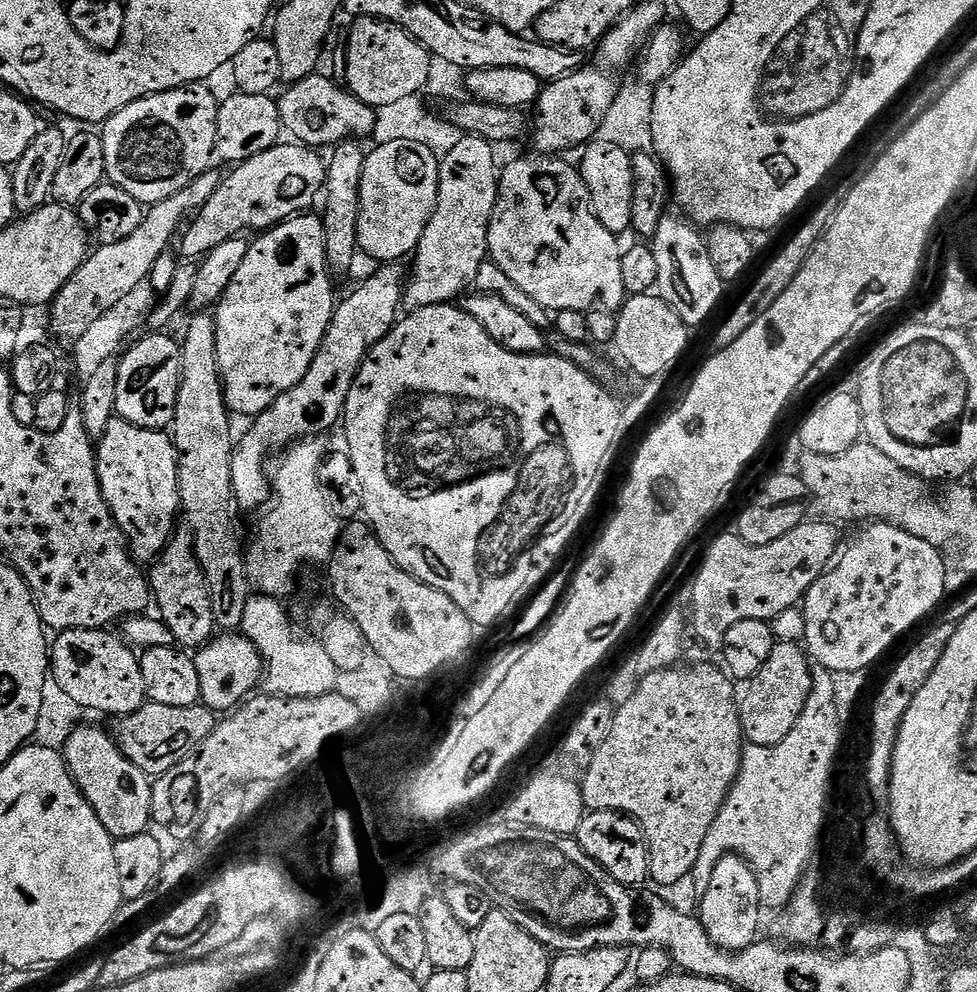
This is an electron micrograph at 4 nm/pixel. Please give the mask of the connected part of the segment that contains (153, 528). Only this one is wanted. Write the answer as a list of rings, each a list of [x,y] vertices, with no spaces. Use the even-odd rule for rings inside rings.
[[[113,418],[106,426],[106,434],[95,445],[95,450],[100,489],[110,506],[112,517],[124,532],[128,551],[141,565],[151,565],[172,539],[172,533],[177,531],[176,516],[178,520],[182,512],[176,446],[172,443],[172,437],[164,430],[134,426],[125,420]]]

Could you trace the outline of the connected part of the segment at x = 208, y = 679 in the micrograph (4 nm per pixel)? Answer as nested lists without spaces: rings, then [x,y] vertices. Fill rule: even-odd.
[[[216,634],[208,643],[195,649],[194,659],[198,670],[199,703],[217,714],[227,714],[240,707],[261,687],[264,678],[264,659],[260,657],[258,646],[242,634]]]

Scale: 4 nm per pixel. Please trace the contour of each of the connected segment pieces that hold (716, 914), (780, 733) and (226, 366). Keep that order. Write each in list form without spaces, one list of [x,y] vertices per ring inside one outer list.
[[[724,856],[708,876],[708,888],[700,896],[698,919],[710,934],[710,942],[728,952],[740,952],[757,943],[762,905],[758,894],[758,878],[741,856]]]
[[[777,643],[770,650],[770,658],[762,665],[762,670],[747,681],[745,690],[739,697],[740,725],[744,731],[745,741],[751,746],[778,746],[790,730],[794,730],[794,722],[802,714],[806,700],[810,698],[812,689],[812,670],[814,664],[807,651],[800,644]]]
[[[301,214],[291,216],[289,220],[284,220],[274,228],[261,231],[260,236],[255,241],[249,243],[246,259],[243,260],[238,274],[234,274],[234,282],[226,290],[226,294],[216,305],[214,309],[214,319],[216,321],[216,341],[218,342],[218,366],[220,367],[220,380],[224,384],[224,403],[237,417],[248,416],[247,418],[255,418],[261,412],[265,412],[272,406],[282,394],[286,394],[286,390],[290,390],[294,386],[298,386],[298,382],[302,382],[302,378],[306,374],[306,370],[310,370],[310,362],[314,362],[314,358],[318,354],[318,350],[322,346],[322,338],[326,334],[326,330],[330,326],[332,316],[336,312],[338,303],[338,295],[332,289],[333,273],[328,271],[328,263],[326,262],[326,246],[324,245],[324,221],[316,214]]]

